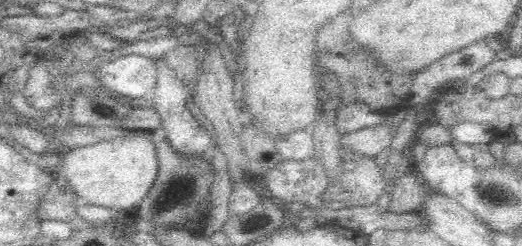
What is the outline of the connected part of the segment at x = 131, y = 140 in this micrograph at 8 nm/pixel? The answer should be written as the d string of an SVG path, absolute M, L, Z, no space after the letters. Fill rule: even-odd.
M120 135L74 149L64 157L64 167L66 175L74 179L72 183L76 193L90 205L106 209L132 209L142 203L158 177L158 153L148 135Z

